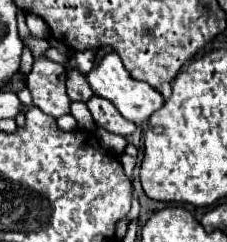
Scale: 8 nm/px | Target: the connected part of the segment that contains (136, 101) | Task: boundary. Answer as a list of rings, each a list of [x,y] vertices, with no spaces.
[[[115,52],[105,54],[99,60],[99,64],[91,72],[85,74],[85,78],[87,78],[87,82],[89,82],[89,86],[91,86],[91,90],[93,90],[95,96],[101,96],[101,98],[109,100],[119,110],[119,114],[123,118],[133,120],[137,124],[149,120],[149,116],[163,106],[163,96],[159,92],[153,92],[153,88],[147,86],[145,82],[137,82],[135,78],[129,78],[129,74],[127,74],[121,58]]]

